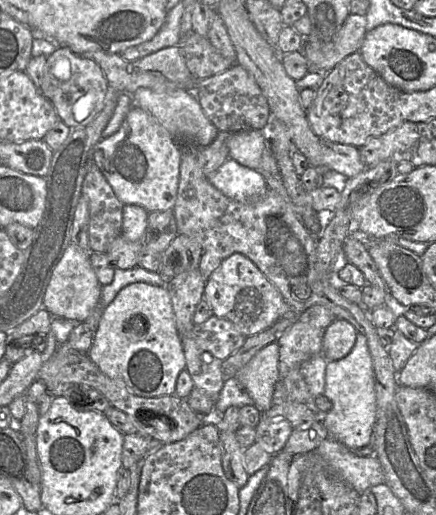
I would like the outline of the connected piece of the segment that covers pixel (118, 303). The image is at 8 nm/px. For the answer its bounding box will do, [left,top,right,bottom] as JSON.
[87,282,186,398]

